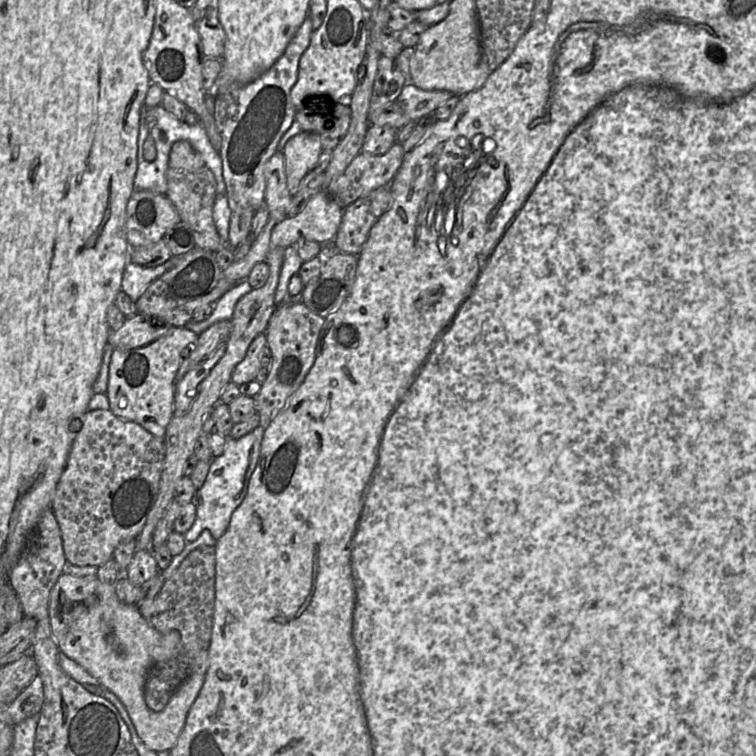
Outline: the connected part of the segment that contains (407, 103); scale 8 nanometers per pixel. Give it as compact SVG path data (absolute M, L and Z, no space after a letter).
M405 83L396 101L400 103L409 121L418 121L427 116L455 95L449 91L422 90L412 83Z

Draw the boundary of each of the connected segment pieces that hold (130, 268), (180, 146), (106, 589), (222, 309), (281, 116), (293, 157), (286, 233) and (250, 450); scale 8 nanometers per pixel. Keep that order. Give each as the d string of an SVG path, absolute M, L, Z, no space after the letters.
M171 257L157 267L143 267L128 262L123 272L121 291L125 292L133 302L136 302L153 281L173 266L173 261L174 258Z
M179 140L171 147L168 169L166 171L167 190L165 196L177 209L181 221L189 224L197 247L218 252L229 247L219 236L212 213L216 198L216 181L202 156L189 142Z
M62 573L51 590L48 613L59 650L118 697L142 742L154 752L172 749L202 688L205 674L192 674L160 712L148 708L144 687L154 664L169 661L180 653L180 633L157 631L142 616L138 605L122 602L115 585L103 583L96 576L77 577Z
M243 280L235 284L228 290L216 303L212 314L201 322L188 322L186 328L197 335L203 333L213 324L220 321L231 321L234 313L234 308L237 302L247 293L252 291L252 287L247 280Z
M307 16L283 55L268 71L244 85L214 88L213 117L221 137L219 155L228 206L232 212L242 208L257 211L264 204L265 165L277 152L280 139L295 121L296 109L291 89L297 81L299 61L310 44L313 31L312 21Z
M302 131L287 142L282 153L285 159L287 189L291 196L296 194L306 174L314 169L321 152L320 134Z
M320 191L293 217L275 224L271 231L271 247L286 248L300 238L331 244L342 220L343 209L326 193Z
M259 424L253 431L239 439L228 437L223 454L212 459L205 482L197 490L192 501L196 506L196 518L191 528L184 534L186 544L195 541L204 530L209 530L215 540L220 539L225 533L232 513L245 498L267 428Z

